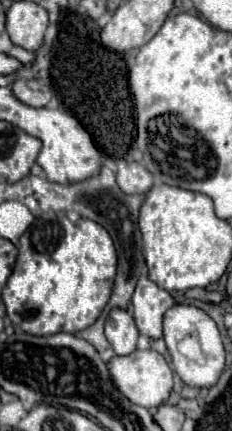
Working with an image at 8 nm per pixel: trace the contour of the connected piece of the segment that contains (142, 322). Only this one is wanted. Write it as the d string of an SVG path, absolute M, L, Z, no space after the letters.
M142 275L132 297L132 317L138 331L150 339L160 339L162 317L174 303L176 301L168 291L160 289L148 275Z

